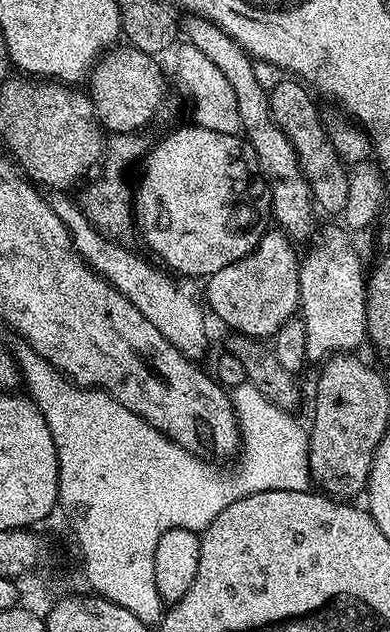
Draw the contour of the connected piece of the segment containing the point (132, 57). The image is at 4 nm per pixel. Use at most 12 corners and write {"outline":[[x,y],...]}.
{"outline":[[118,45],[88,79],[107,132],[138,133],[166,99],[155,56]]}

